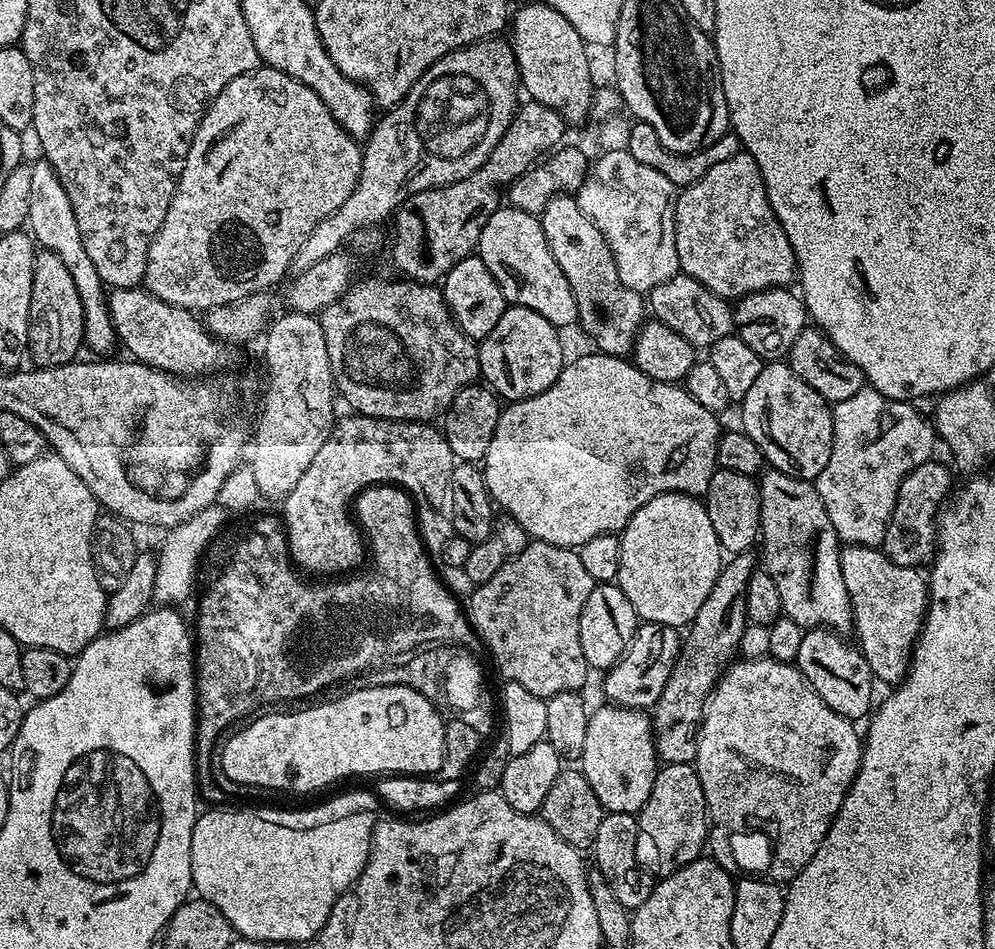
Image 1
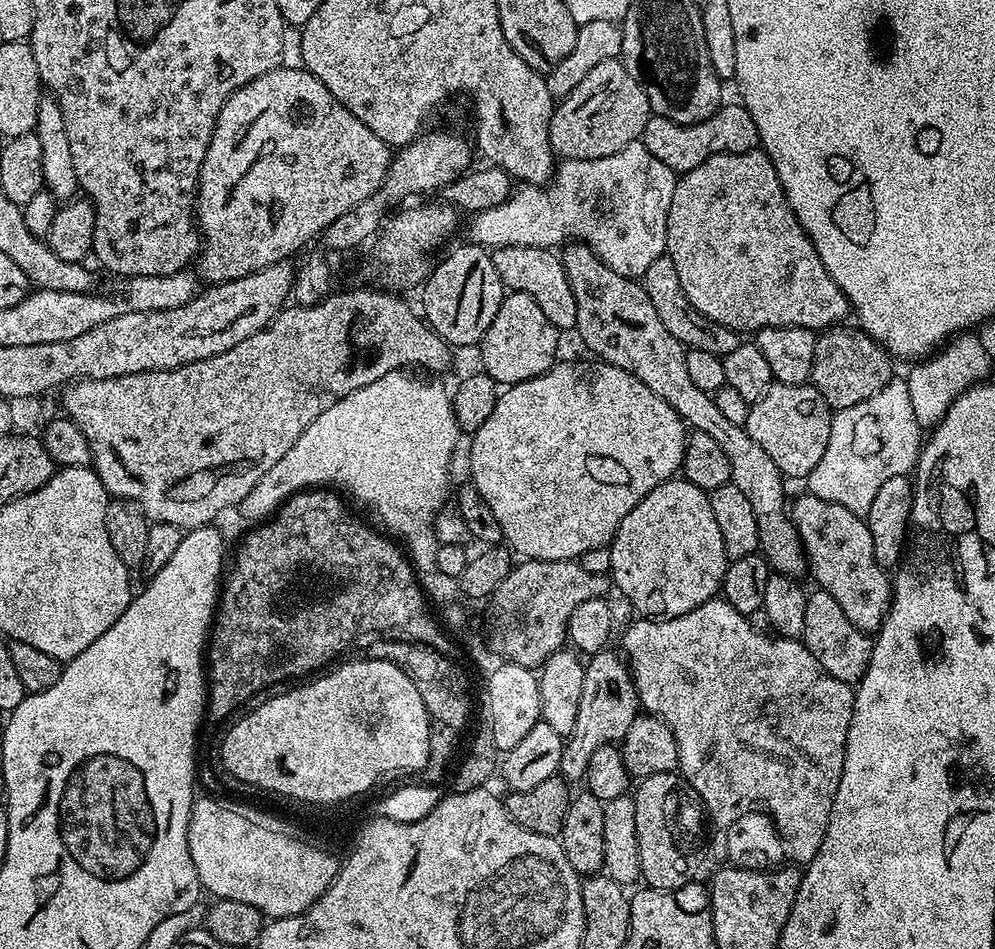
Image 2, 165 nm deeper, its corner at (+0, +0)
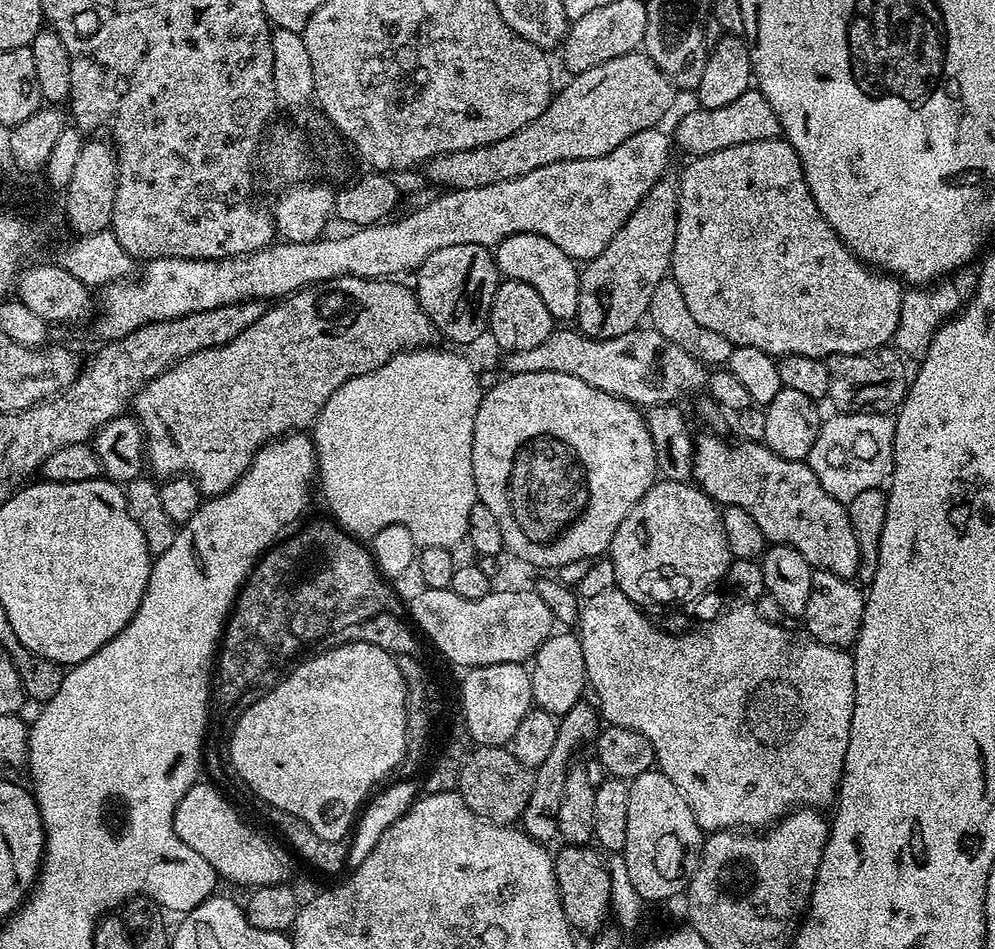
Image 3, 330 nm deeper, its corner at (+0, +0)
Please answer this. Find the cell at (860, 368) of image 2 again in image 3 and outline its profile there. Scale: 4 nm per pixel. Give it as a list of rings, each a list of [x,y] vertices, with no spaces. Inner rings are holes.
[[[895,347],[875,348],[872,352],[862,354],[838,354],[827,357],[826,363],[830,370],[827,399],[833,400],[841,413],[879,409],[888,414],[903,404],[910,383],[910,372],[904,369],[905,357]]]

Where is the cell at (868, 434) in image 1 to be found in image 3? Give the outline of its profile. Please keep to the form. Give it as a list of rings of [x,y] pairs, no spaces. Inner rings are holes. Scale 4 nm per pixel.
[[[879,410],[845,412],[823,421],[808,455],[807,464],[818,474],[818,482],[836,500],[858,498],[862,490],[883,485],[892,474],[895,419]]]

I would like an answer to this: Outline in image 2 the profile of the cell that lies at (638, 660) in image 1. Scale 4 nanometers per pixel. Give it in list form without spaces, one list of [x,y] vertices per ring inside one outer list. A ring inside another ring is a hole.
[[[612,651],[593,652],[587,657],[578,714],[572,733],[564,741],[560,759],[559,775],[565,781],[583,781],[588,775],[590,758],[594,750],[607,744],[615,745],[623,740],[626,730],[630,730],[634,718],[641,711],[640,699],[636,696],[636,687],[625,657],[619,651]]]

